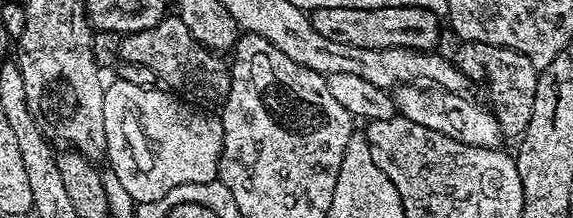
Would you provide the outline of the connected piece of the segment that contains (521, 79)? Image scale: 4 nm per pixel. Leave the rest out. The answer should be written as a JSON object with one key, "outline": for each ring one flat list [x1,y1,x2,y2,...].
{"outline":[[463,42,458,46,459,53,453,56,456,69,462,75,464,72,471,80,480,80,487,87,487,96,491,99,490,107,495,113,504,137,522,137,533,114,533,102,539,81,539,72,533,66,533,62,529,62,525,54,509,50,505,46,493,46,485,42]]}

